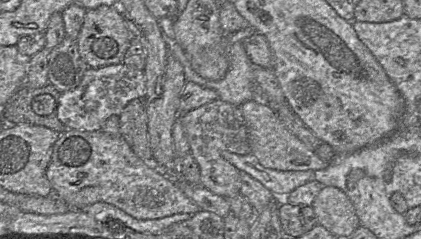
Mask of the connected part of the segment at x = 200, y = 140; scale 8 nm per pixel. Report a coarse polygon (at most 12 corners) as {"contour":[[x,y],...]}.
{"contour":[[217,98],[182,113],[200,185],[227,199],[251,153],[241,106]]}

